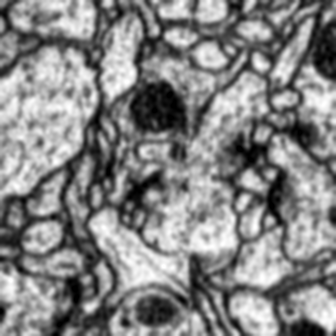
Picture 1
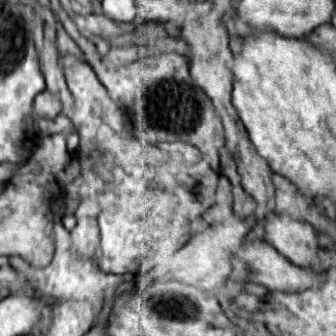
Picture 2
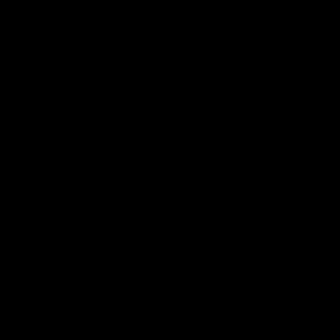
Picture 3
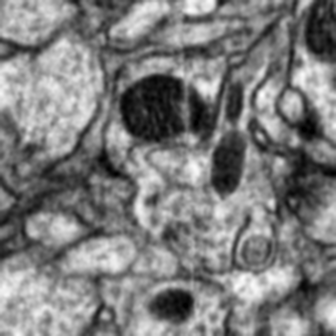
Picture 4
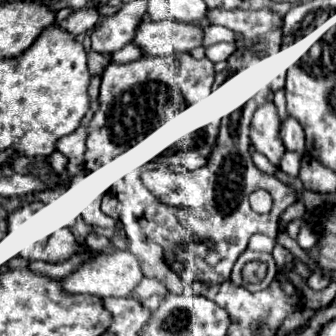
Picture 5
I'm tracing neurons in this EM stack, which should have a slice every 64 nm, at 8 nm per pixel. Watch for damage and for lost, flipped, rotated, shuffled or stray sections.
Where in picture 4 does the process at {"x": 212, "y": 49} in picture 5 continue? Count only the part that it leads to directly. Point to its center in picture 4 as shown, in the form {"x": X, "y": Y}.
{"x": 243, "y": 45}

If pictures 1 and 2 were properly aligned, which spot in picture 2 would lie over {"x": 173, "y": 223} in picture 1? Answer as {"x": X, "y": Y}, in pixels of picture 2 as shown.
{"x": 160, "y": 224}

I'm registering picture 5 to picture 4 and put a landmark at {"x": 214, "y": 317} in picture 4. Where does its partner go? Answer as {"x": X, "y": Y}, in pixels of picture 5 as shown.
{"x": 210, "y": 335}

